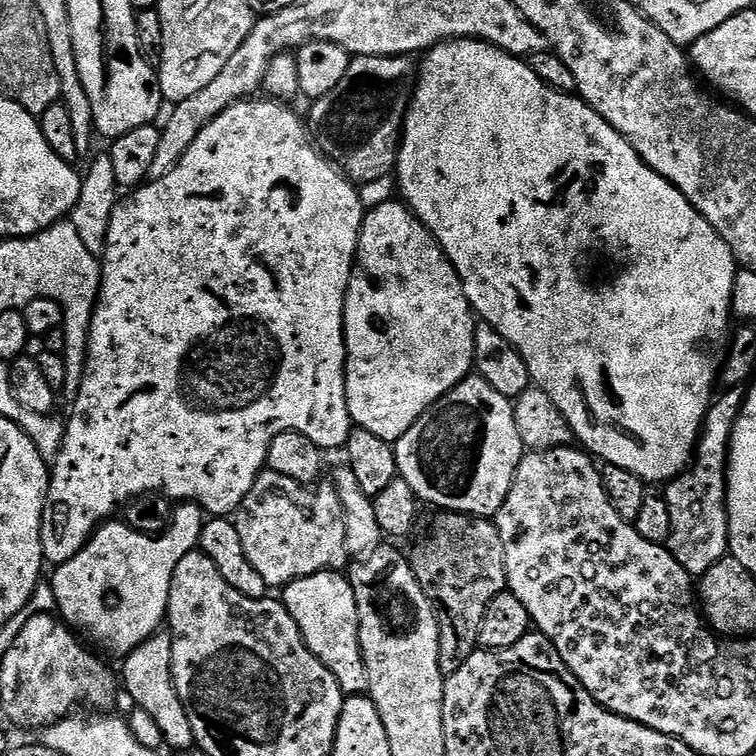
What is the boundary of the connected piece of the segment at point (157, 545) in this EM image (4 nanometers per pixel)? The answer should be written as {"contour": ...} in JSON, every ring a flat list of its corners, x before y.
{"contour":[[180,502,175,505,172,520,168,529,159,536,147,536,134,531,129,524,123,522,105,522,92,534,88,545,74,558,63,561,60,568,50,577,52,593,56,599,55,611,59,619,77,633,89,636,92,640,104,644,108,652,117,652,120,658,134,651,146,638,161,631,168,615,170,602,170,582,174,578,174,570,186,554,197,551,200,535,204,529,206,513,197,504]]}

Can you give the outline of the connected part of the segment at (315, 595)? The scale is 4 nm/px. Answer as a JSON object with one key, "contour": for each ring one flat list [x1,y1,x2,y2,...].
{"contour":[[319,572,298,578,283,589,282,603,290,618,298,622,298,630,302,630,302,638,308,649,316,655,318,662,322,662,322,666,326,666,326,670,330,670,330,674,334,674,334,678,338,678,338,686,345,697,365,695,368,691,368,675,358,634,358,602,354,602,354,590,347,575,340,572]]}

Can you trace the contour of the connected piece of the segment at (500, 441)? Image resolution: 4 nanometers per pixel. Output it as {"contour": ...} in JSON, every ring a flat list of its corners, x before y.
{"contour":[[475,374,454,386,437,404,431,404,394,447,399,479,410,482,425,505,489,518,495,517,506,502,520,460,526,454,514,422,513,401]]}

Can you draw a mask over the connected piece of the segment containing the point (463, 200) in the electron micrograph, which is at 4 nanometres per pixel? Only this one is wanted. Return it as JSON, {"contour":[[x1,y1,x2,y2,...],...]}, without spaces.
{"contour":[[444,40,433,48,429,48,423,59,419,61,418,79,412,93,412,102,408,106,408,114,400,142,400,154,396,158,394,172,398,177,399,195,401,197,404,195,402,197,403,203,411,208,412,213,423,222,425,228,440,243,441,250,448,256,448,260,454,266,454,270,462,282,464,293,468,301,472,303,475,315,483,323,494,326,494,330,498,330,498,334,502,334,502,338,509,340,520,351,532,375,533,385,546,394,550,394,554,406,558,406,558,410,562,410,562,414,566,414,566,422,570,422,573,437,577,441,581,440,579,443,597,461,622,466,622,470,630,470,630,474,634,474,648,486,667,485,669,480,679,476,685,468,691,465,696,444,700,441,700,432,704,428,704,419,718,388,718,381,724,367,724,358,730,347,730,329,733,327,732,320,734,321,734,297,738,265,736,259,732,257,730,246,726,246,726,242,716,233,714,226,710,226,710,222,706,222,706,218,702,218,702,214,698,214,698,210,694,210,694,206,690,206,687,198,672,183,666,178,662,178,653,168,648,167,644,159,628,145,626,138,622,138,622,134,614,131,590,105,580,99,579,95,559,92,550,86,546,86,542,82,542,78,538,78,538,74,534,74,531,66,521,57,506,54,501,48,496,48,485,40]]}

